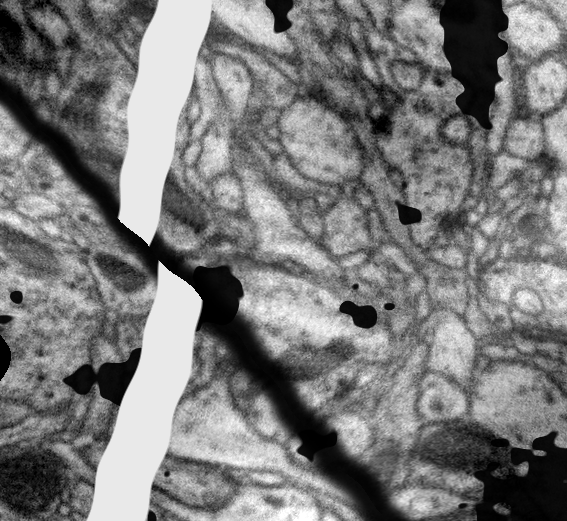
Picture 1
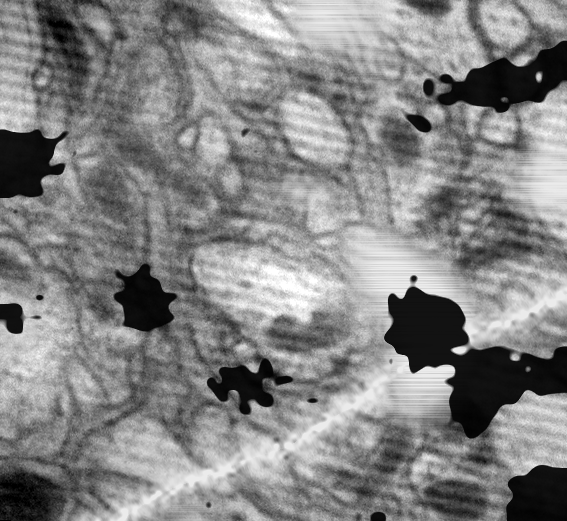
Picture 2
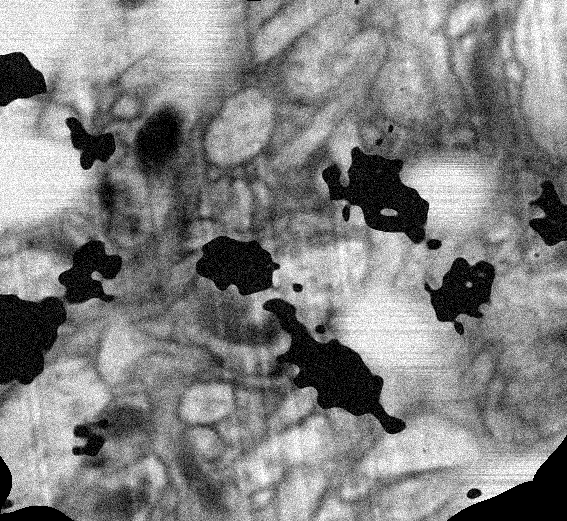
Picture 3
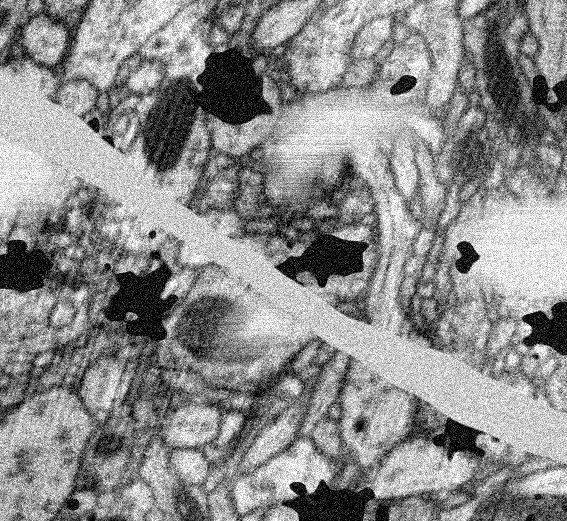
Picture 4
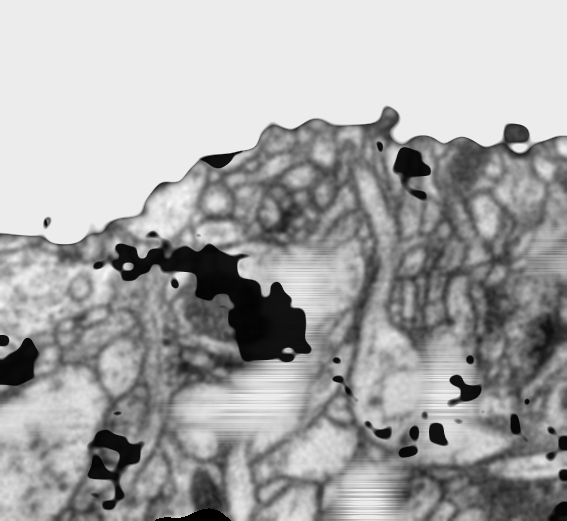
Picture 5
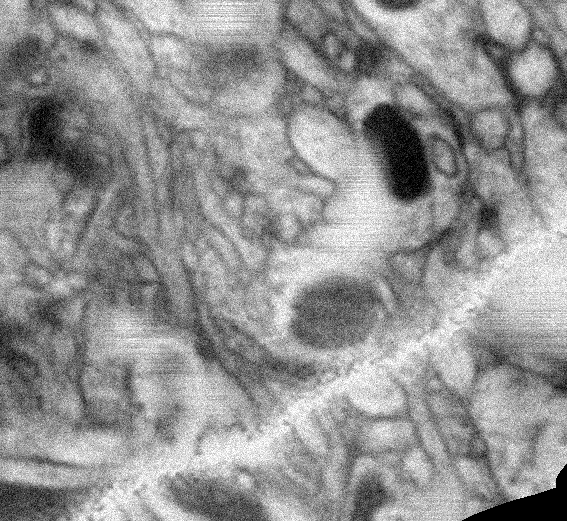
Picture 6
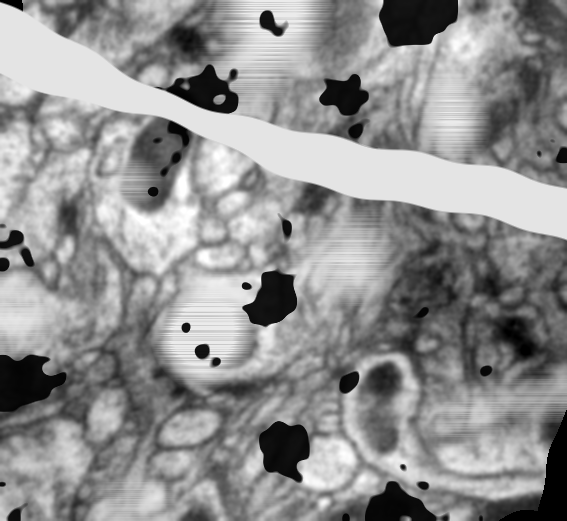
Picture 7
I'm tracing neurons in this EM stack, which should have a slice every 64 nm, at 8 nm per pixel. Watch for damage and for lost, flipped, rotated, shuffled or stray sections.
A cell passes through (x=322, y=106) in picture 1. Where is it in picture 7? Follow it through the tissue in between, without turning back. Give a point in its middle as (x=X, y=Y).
(x=224, y=155)

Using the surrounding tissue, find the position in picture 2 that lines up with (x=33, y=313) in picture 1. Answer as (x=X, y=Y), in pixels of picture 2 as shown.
(x=13, y=340)

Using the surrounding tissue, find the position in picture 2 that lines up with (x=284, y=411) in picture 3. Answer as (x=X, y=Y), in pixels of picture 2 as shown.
(x=274, y=417)

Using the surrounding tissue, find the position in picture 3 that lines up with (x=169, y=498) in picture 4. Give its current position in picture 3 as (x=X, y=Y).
(x=182, y=474)

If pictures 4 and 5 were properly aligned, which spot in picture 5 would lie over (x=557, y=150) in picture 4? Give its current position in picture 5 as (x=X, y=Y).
(x=549, y=164)

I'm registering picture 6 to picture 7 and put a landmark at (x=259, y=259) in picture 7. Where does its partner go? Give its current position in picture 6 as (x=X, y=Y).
(x=289, y=237)

